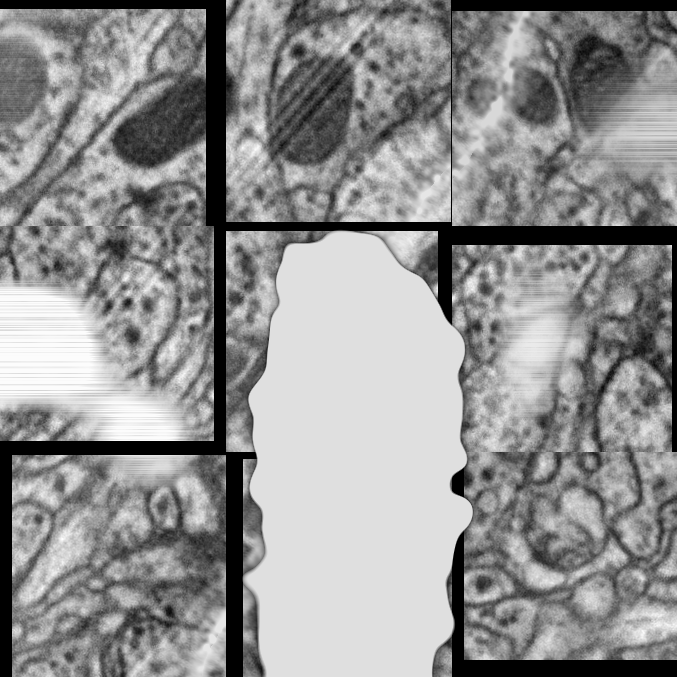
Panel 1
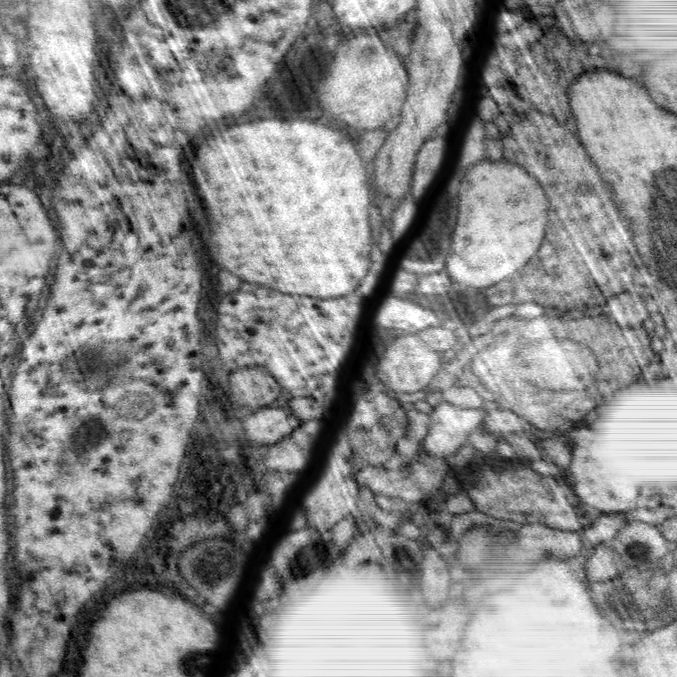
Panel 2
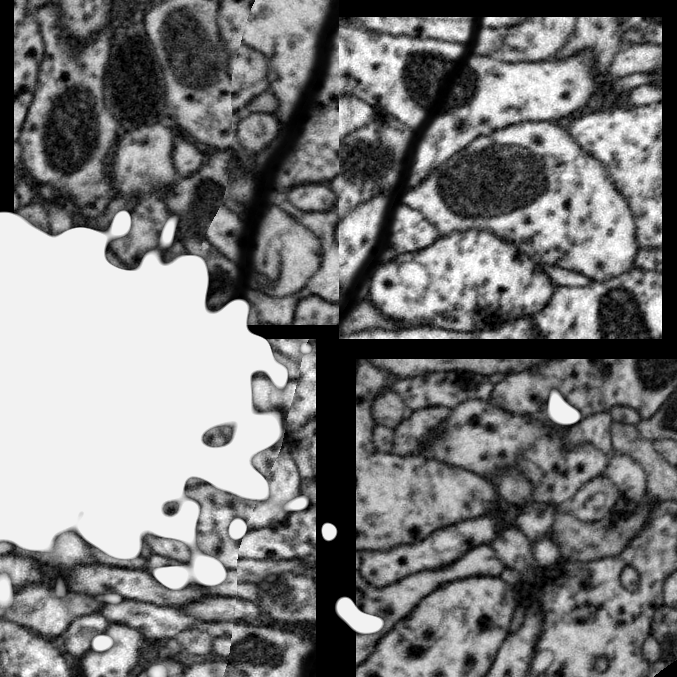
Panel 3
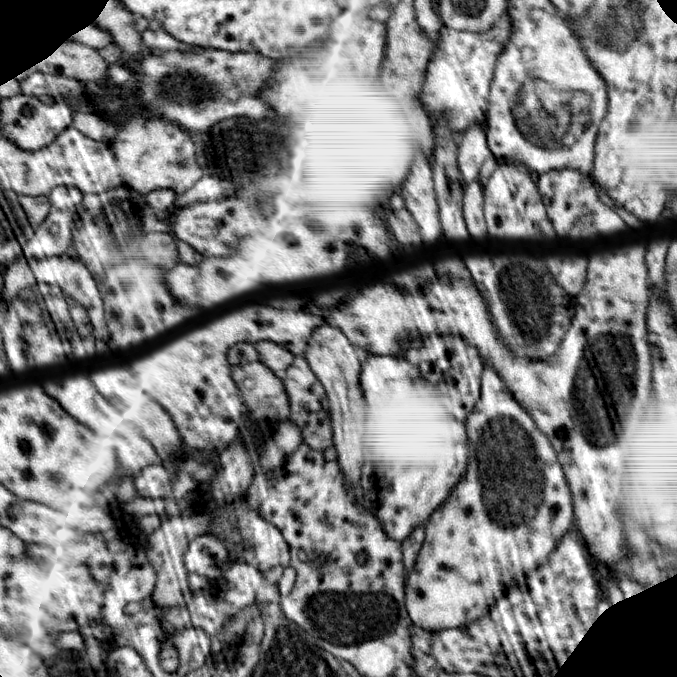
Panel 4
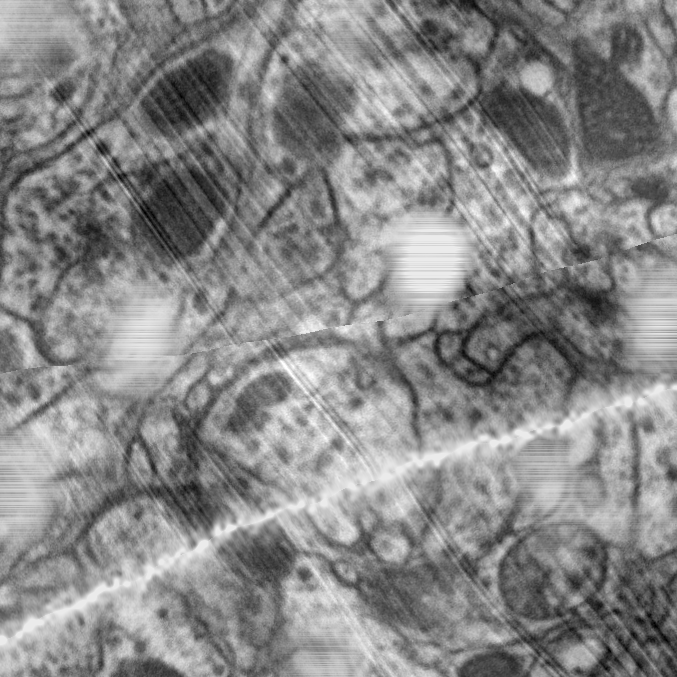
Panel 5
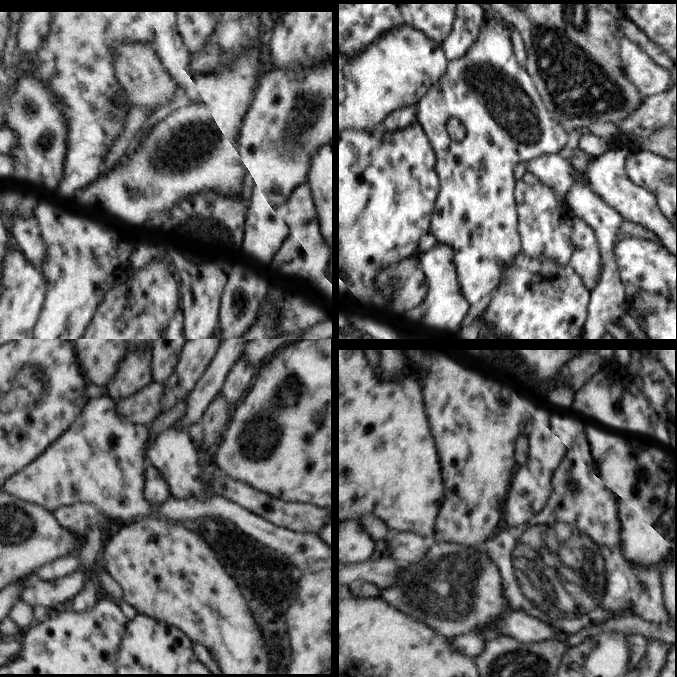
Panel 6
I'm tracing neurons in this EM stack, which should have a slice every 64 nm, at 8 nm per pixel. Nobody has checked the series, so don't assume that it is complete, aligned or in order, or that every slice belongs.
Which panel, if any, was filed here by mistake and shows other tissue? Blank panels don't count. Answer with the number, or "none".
2

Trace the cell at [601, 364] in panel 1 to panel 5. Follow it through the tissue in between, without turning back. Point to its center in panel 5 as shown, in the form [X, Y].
[570, 565]

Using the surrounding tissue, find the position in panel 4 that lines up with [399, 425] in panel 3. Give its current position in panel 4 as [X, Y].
[259, 366]

